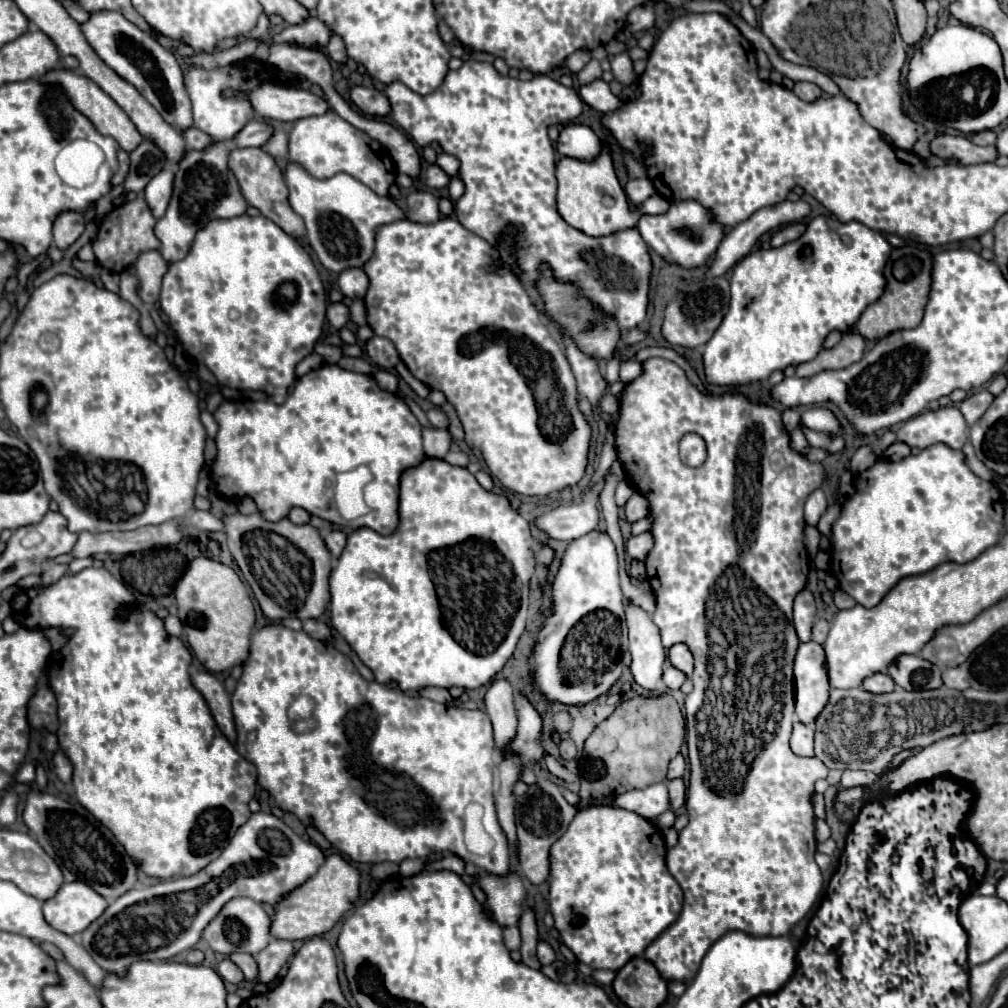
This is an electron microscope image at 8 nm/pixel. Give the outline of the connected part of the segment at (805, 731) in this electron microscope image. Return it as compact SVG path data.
M803 722L793 724L791 734L791 750L799 756L813 756L813 728Z

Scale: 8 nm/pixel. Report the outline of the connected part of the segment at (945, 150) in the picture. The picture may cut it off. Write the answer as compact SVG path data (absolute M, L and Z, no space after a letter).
M937 136L931 142L931 152L939 158L955 158L959 164L983 164L999 158L995 146L977 146L965 136Z

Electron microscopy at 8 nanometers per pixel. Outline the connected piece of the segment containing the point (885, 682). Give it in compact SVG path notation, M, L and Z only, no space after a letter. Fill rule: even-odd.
M873 674L863 680L863 688L873 694L883 694L883 692L891 692L895 688L895 682L893 678L889 678L889 674Z

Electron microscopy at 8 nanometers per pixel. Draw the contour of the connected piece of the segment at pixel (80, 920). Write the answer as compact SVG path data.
M65 882L59 892L43 902L43 914L49 926L75 936L89 928L107 908L107 900L101 898L85 882Z

